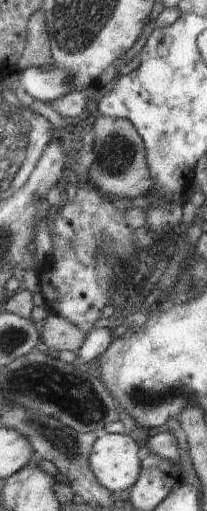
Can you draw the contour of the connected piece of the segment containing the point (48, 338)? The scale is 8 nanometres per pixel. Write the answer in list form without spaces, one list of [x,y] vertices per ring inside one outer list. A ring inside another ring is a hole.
[[[48,316],[39,324],[41,338],[40,340],[48,346],[48,351],[57,354],[62,350],[75,350],[77,351],[86,338],[86,333],[77,327],[72,321],[60,316]]]

